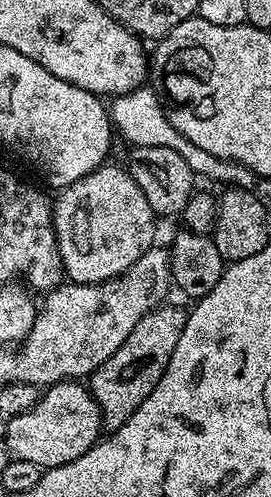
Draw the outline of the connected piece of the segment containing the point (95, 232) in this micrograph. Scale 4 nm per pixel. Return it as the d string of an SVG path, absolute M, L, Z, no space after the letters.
M111 165L99 166L89 176L81 176L81 180L62 187L51 208L51 227L55 230L64 275L82 286L119 277L157 242L157 216L149 208L145 192L137 188L130 169Z

